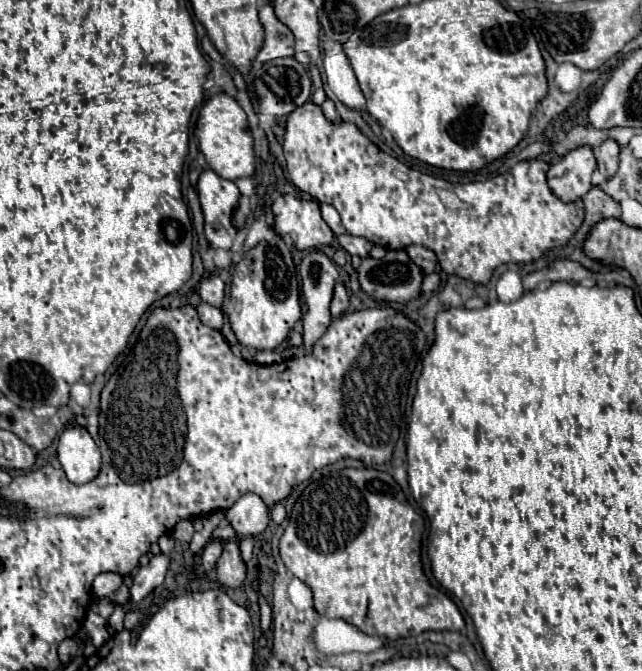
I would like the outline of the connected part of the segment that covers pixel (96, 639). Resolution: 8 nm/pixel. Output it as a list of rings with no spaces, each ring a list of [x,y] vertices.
[[[89,610],[86,613],[84,627],[86,627],[86,631],[90,633],[92,643],[94,643],[96,647],[100,647],[100,645],[110,637],[110,633],[108,633],[108,625],[106,625],[106,619],[102,619],[98,613],[94,613],[92,610]]]

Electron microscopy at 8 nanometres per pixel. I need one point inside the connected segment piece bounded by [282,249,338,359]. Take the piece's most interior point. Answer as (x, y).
(318, 272)

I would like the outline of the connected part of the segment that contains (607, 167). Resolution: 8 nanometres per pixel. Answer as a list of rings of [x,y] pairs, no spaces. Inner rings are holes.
[[[608,139],[596,149],[598,169],[600,169],[600,173],[604,177],[612,177],[616,173],[616,169],[618,169],[618,153],[620,153],[620,145],[616,143],[616,139]]]

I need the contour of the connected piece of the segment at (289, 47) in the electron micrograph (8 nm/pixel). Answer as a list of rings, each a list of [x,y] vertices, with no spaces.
[[[270,3],[260,7],[260,23],[264,25],[264,45],[262,45],[256,61],[272,61],[276,57],[292,57],[294,55],[292,31],[276,19],[274,7]]]

